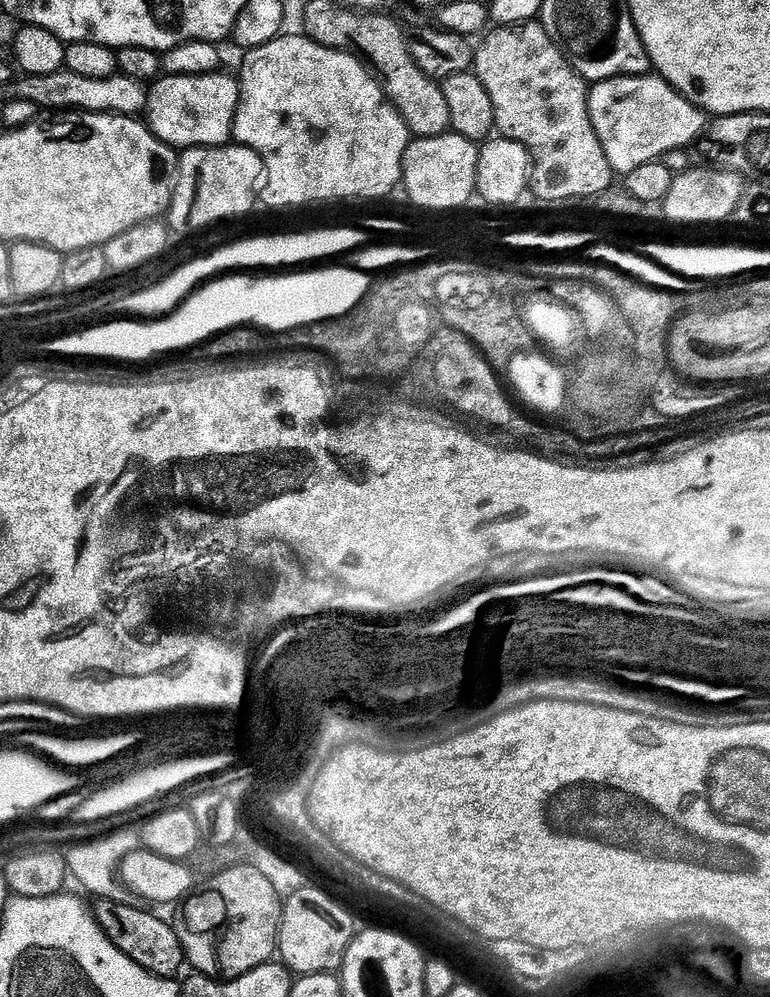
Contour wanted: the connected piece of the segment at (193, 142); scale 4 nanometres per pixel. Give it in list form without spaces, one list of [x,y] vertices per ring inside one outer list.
[[[223,71],[209,72],[206,76],[169,76],[161,75],[161,80],[156,85],[151,85],[148,106],[146,109],[146,123],[152,133],[163,144],[171,148],[219,148],[227,145],[232,140],[232,127],[240,101],[240,86],[235,75],[224,76]]]

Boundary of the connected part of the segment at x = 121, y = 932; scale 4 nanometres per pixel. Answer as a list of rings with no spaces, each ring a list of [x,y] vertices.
[[[97,899],[95,903],[94,915],[100,924],[100,929],[114,947],[122,950],[122,954],[126,954],[126,958],[130,958],[157,978],[164,978],[163,976],[176,978],[180,967],[185,967],[184,947],[171,923],[167,924],[162,917],[154,916],[142,908],[134,908],[128,904],[129,902]]]

